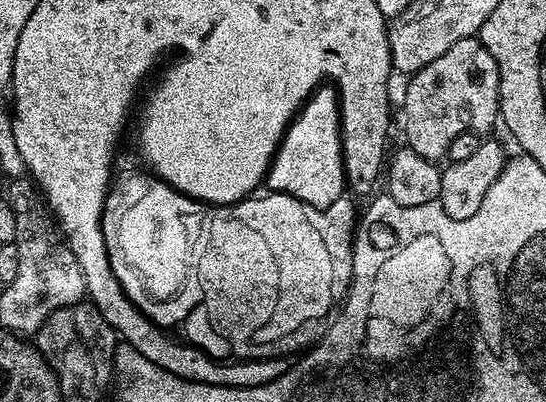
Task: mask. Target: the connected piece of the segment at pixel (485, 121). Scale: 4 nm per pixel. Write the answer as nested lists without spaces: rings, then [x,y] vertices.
[[[481,38],[456,41],[448,53],[440,53],[436,61],[409,76],[407,83],[410,84],[402,99],[402,119],[406,122],[404,143],[420,153],[420,157],[441,160],[452,137],[460,137],[465,131],[483,133],[499,122],[500,73]]]

